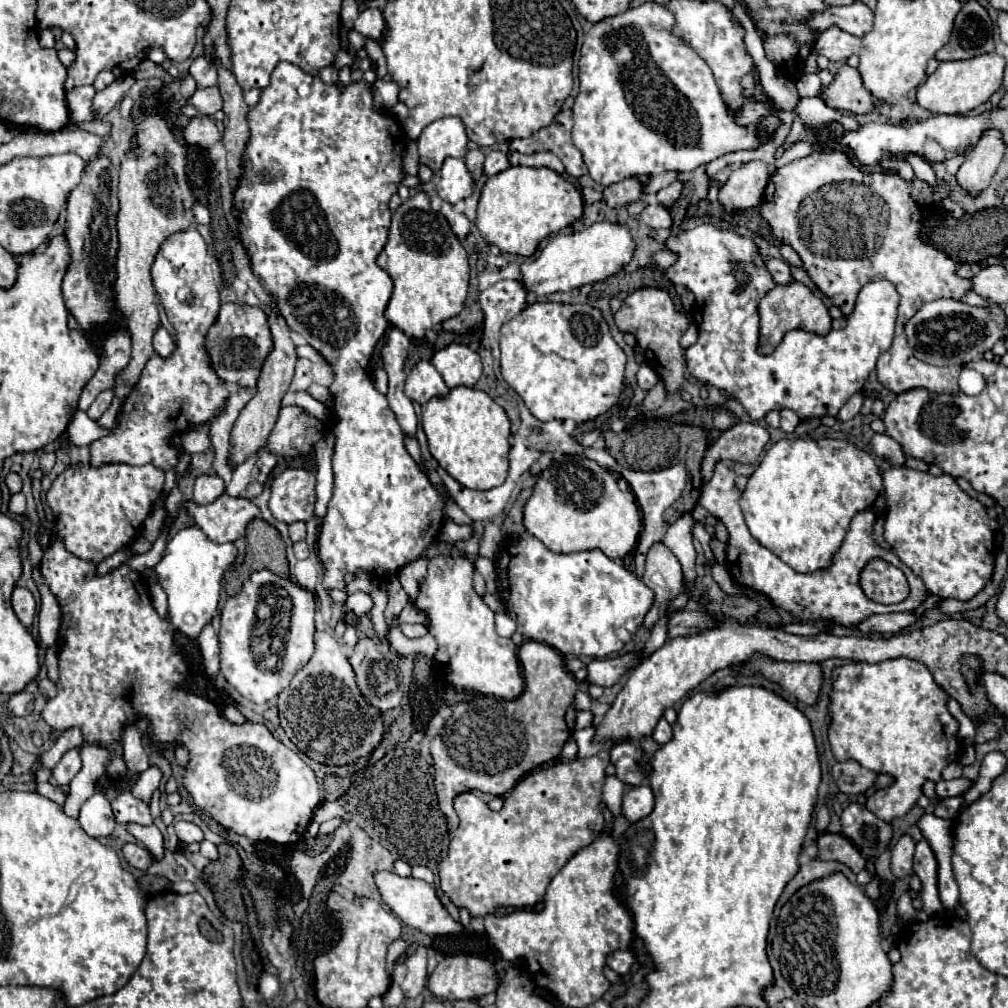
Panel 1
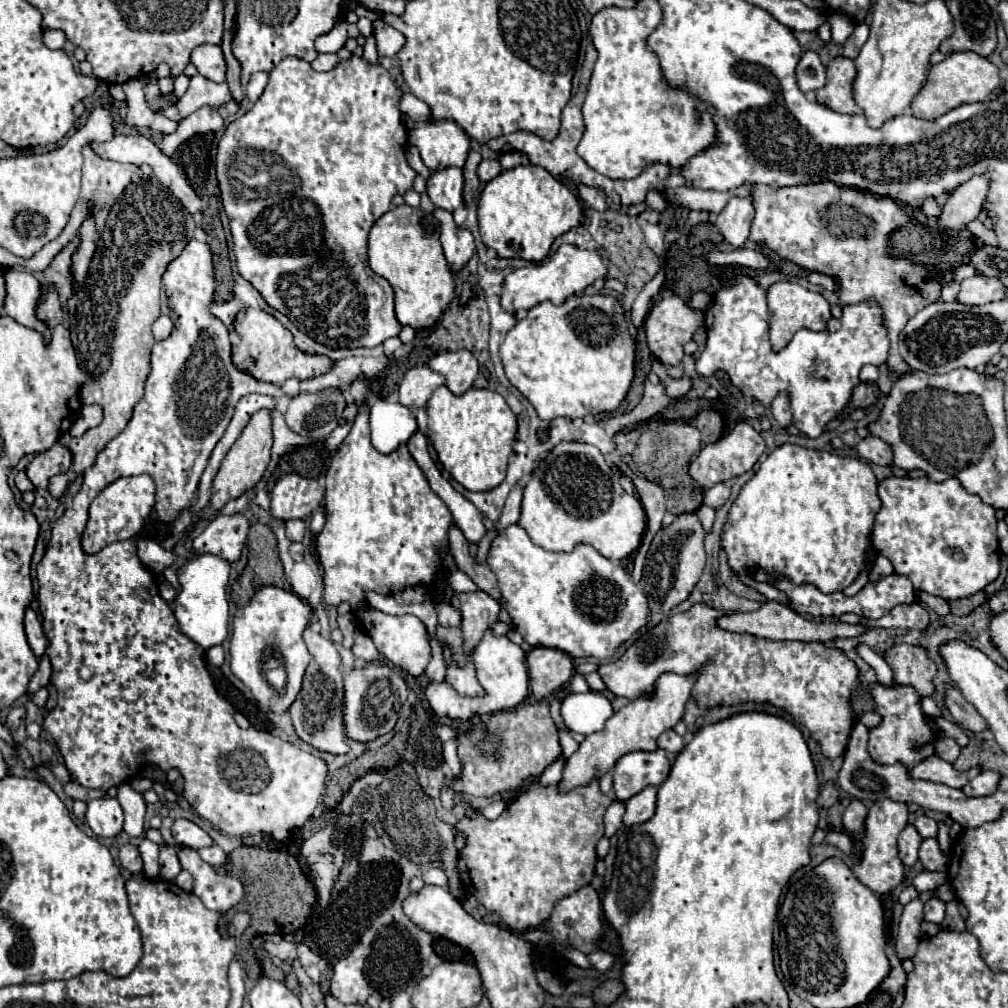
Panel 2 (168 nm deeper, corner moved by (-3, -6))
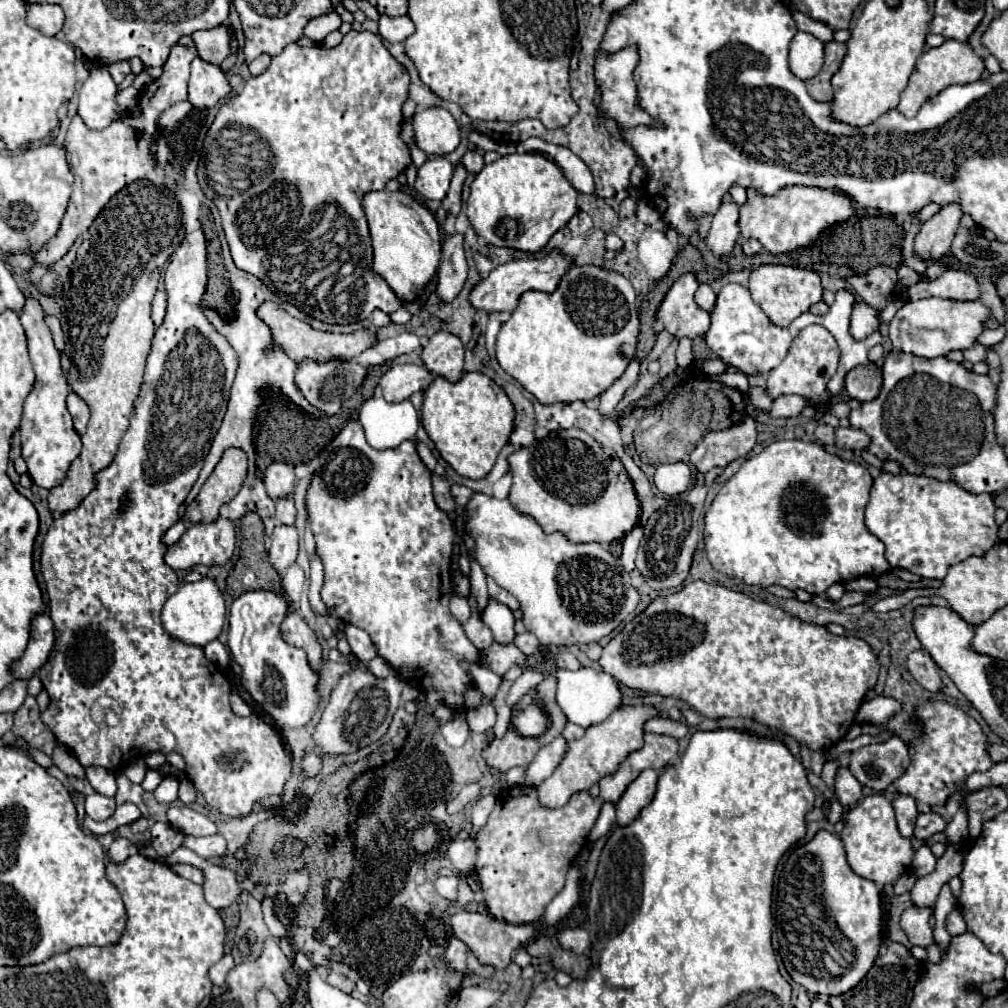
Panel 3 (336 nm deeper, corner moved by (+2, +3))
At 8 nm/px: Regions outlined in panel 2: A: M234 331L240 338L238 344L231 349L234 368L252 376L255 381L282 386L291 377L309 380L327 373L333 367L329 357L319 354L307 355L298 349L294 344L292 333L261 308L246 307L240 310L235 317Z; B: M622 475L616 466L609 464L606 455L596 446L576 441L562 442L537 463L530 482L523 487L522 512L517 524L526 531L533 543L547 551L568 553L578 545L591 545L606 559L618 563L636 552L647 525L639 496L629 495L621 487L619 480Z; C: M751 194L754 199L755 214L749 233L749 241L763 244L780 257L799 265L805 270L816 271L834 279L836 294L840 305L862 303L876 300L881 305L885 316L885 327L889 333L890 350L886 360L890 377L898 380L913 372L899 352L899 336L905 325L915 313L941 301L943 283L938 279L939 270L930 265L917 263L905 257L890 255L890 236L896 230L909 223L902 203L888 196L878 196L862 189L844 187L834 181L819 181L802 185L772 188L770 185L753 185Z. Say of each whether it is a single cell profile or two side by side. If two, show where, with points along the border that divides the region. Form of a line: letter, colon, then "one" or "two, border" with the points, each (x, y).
A: one
B: one
C: one

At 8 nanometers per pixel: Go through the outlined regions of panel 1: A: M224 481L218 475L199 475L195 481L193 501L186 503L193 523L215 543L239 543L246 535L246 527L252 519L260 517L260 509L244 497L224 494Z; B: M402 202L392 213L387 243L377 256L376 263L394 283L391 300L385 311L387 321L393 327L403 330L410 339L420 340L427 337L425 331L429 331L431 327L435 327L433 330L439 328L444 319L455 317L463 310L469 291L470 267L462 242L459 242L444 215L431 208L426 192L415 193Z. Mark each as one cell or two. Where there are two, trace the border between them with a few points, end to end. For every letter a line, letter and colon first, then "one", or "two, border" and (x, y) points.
A: two, border (223, 494), (206, 504), (192, 501)
B: one

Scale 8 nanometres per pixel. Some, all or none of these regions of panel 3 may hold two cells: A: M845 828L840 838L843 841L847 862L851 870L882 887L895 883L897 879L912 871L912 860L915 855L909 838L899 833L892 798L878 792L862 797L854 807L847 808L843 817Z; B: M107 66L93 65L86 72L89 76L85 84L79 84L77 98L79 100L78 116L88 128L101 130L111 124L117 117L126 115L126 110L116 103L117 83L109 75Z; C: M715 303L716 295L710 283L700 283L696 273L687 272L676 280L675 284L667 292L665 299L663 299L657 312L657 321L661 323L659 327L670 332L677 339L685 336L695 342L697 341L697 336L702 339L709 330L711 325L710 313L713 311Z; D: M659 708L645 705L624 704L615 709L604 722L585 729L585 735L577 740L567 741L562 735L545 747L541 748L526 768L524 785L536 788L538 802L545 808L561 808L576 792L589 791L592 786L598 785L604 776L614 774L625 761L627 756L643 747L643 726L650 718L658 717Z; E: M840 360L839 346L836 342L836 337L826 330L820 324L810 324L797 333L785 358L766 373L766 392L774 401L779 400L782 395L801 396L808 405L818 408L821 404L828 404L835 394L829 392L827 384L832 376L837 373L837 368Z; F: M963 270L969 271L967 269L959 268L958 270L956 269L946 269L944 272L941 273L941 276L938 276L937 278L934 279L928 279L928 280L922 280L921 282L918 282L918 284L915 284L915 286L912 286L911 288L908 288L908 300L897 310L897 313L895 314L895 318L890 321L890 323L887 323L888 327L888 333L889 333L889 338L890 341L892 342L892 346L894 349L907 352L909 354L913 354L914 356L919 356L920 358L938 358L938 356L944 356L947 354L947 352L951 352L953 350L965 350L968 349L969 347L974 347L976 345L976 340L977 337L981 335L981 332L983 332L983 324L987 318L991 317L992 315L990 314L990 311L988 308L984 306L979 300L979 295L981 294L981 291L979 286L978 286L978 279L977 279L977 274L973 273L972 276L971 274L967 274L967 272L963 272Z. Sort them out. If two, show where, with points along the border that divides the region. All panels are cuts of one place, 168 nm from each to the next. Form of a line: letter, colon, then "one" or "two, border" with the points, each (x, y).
A: one
B: one
C: two, border (700, 283), (694, 291), (694, 302), (709, 313)
D: two, border (568, 742), (567, 751), (560, 762), (536, 789)
E: one
F: two, border (908, 299), (936, 296), (957, 299), (959, 301), (978, 300)

